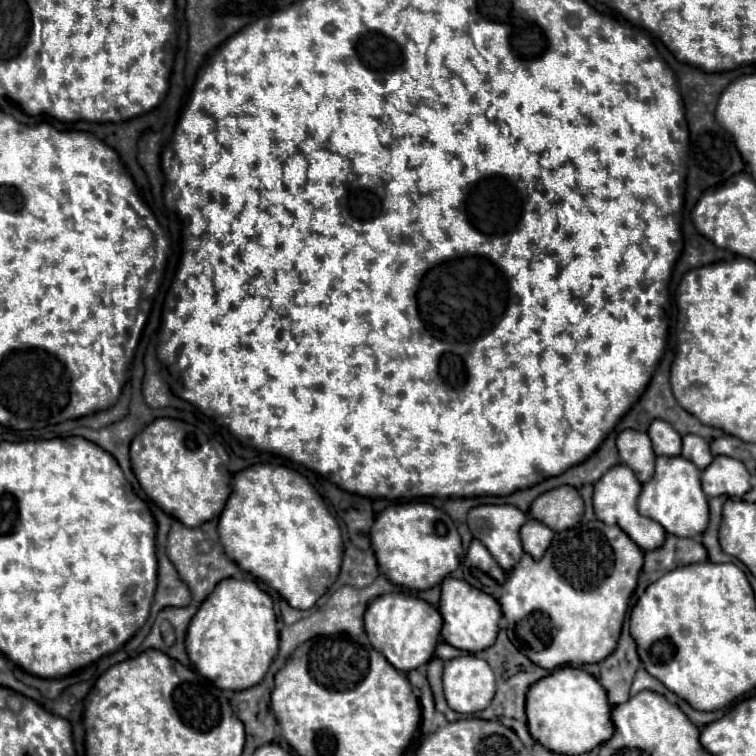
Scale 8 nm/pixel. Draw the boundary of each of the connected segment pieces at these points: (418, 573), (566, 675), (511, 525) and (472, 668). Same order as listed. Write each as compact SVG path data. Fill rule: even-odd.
M427 502L385 508L371 526L371 546L375 550L381 574L387 576L387 580L391 580L395 586L415 592L441 584L441 580L451 574L463 558L461 538L455 522L449 514Z
M573 666L559 668L529 688L527 726L539 744L557 754L591 752L599 744L607 742L615 732L605 688L591 674Z
M511 504L477 506L467 516L471 534L487 546L505 572L511 570L523 556L519 528L525 522L527 514Z
M465 654L445 662L443 690L455 712L481 712L495 696L495 674L485 660Z

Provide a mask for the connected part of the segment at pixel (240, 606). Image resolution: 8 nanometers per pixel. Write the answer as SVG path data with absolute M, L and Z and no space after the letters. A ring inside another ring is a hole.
M227 578L199 606L187 630L187 654L201 676L223 690L247 690L259 684L279 650L273 600L253 580Z

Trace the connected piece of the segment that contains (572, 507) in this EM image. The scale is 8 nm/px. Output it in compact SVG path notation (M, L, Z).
M559 486L533 500L529 516L555 532L569 530L581 520L581 496L573 486Z

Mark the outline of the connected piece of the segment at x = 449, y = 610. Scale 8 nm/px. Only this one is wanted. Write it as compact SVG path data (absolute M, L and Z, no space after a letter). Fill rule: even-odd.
M449 576L441 584L439 612L445 620L441 636L445 638L447 644L465 652L479 652L495 644L499 632L499 620L501 620L501 606L493 596L469 586L465 580L457 580Z

